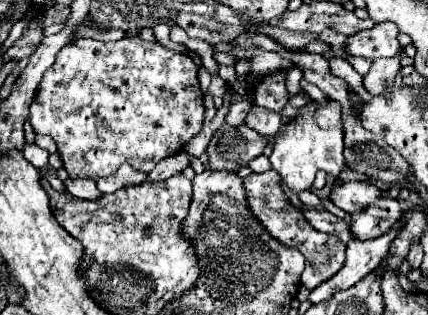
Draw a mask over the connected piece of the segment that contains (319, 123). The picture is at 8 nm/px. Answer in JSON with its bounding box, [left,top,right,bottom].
[269,102,345,192]

